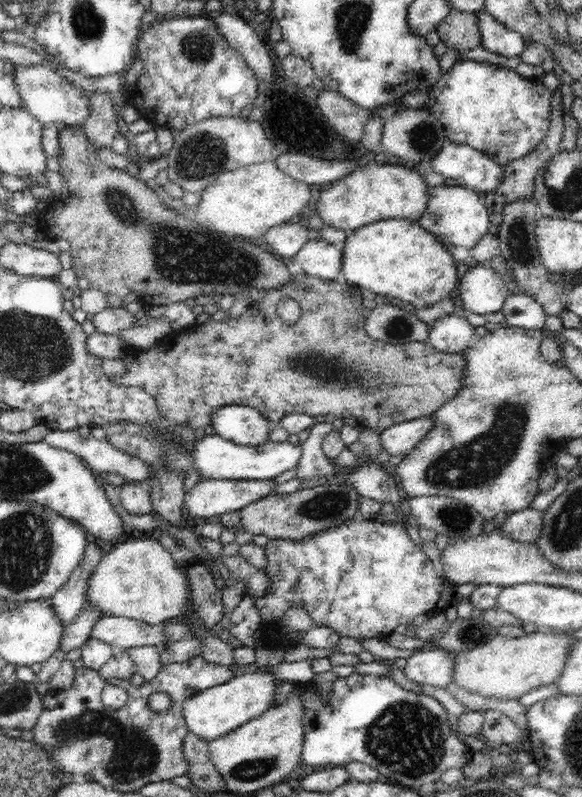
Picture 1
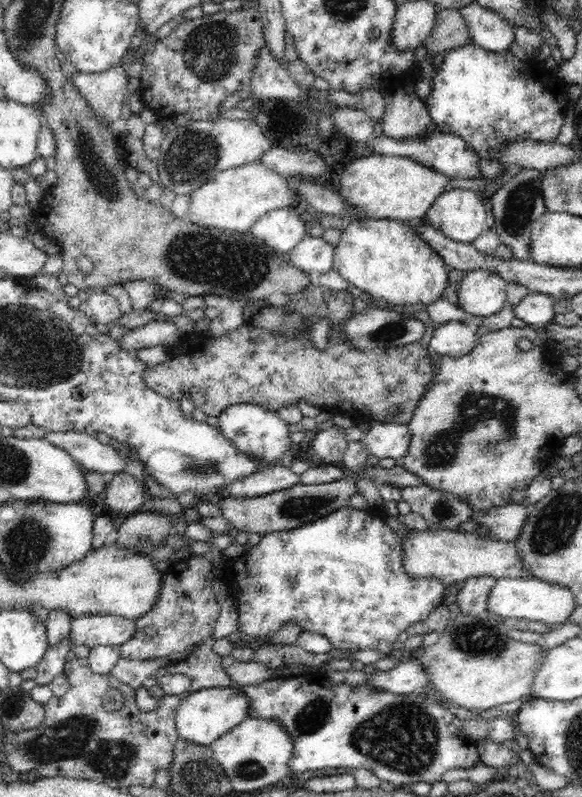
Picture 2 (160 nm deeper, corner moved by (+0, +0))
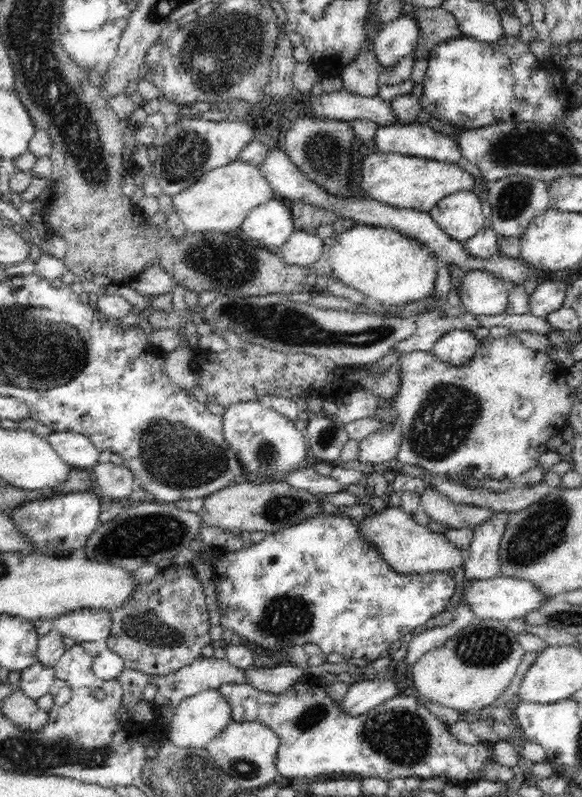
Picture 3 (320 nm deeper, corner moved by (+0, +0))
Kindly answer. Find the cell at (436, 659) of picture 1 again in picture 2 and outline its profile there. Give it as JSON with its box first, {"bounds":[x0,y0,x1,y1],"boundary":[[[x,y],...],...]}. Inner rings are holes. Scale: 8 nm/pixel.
{"bounds":[365,660,430,694],"boundary":[[[406,660],[399,662],[388,671],[375,671],[370,675],[365,685],[380,692],[392,694],[420,694],[424,687],[430,688],[429,676],[424,672],[420,661]]]}

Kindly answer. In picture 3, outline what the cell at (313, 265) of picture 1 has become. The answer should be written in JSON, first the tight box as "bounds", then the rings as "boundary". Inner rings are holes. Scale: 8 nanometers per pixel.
{"bounds":[280,231,327,267],"boundary":[[[295,231],[288,242],[280,246],[282,258],[291,265],[312,267],[314,262],[327,253],[323,240],[314,231]]]}

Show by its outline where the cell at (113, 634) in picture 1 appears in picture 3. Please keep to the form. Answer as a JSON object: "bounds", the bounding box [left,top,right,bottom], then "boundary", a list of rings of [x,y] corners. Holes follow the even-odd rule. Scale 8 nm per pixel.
{"bounds":[52,610,112,644],"boundary":[[[76,610],[68,612],[52,622],[52,629],[63,636],[73,638],[76,643],[97,642],[103,644],[110,636],[112,615],[106,610]]]}

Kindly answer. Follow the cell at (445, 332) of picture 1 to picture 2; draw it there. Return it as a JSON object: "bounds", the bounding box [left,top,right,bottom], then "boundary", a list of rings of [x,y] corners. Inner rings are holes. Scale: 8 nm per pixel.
{"bounds":[428,320,477,358],"boundary":[[[450,320],[436,326],[428,343],[428,349],[440,356],[460,358],[472,352],[476,346],[477,336],[471,324],[460,320]]]}

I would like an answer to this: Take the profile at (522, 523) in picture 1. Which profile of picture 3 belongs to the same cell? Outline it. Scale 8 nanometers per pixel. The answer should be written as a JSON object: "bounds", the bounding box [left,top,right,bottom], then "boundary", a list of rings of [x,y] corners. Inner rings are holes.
{"bounds":[419,488,495,529],"boundary":[[[432,488],[424,489],[419,497],[419,506],[430,520],[436,520],[449,529],[475,529],[495,513],[486,507],[457,505]]]}

